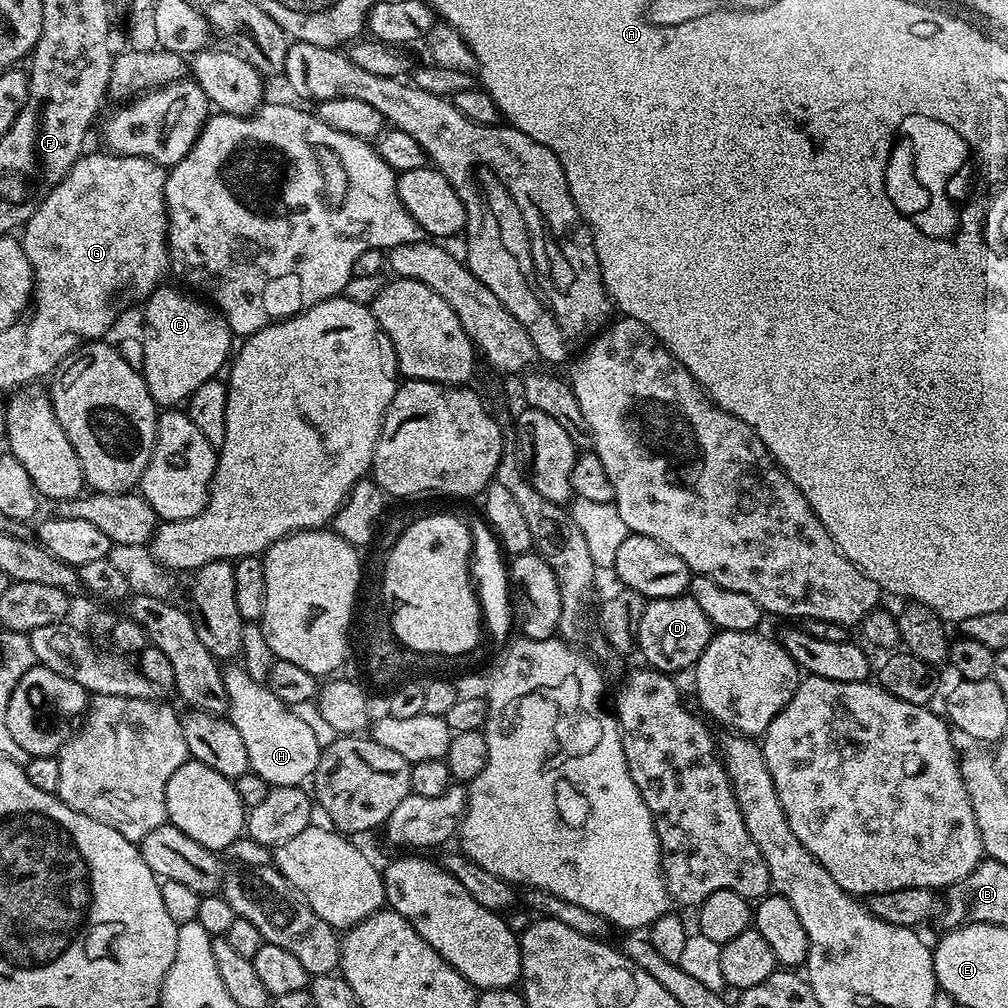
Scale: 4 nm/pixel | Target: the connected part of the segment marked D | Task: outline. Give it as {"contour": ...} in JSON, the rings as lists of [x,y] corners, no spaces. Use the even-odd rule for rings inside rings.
{"contour":[[[690,594],[674,598],[658,598],[648,600],[642,610],[642,618],[638,622],[638,630],[634,641],[644,655],[643,663],[657,672],[677,674],[695,669],[698,658],[702,658],[702,650],[712,641],[714,629],[710,618],[694,602]]]}

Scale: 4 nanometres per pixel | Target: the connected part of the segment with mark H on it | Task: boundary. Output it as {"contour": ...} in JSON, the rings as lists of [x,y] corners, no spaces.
{"contour":[[[236,662],[229,663],[222,673],[228,699],[226,715],[246,746],[249,769],[257,772],[273,788],[303,785],[303,780],[315,773],[322,751],[310,726],[306,726],[306,722],[302,722],[302,718],[298,718],[292,707],[284,704],[267,683],[260,681],[259,684]]]}

